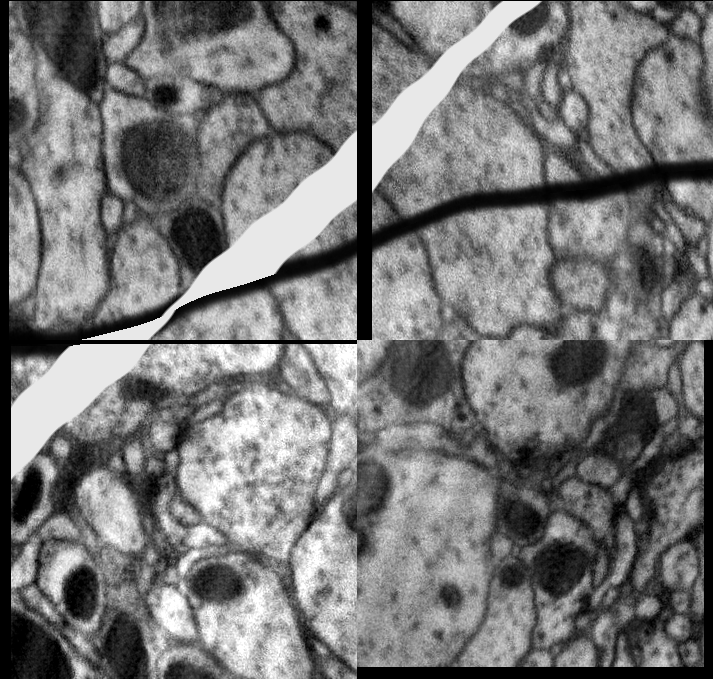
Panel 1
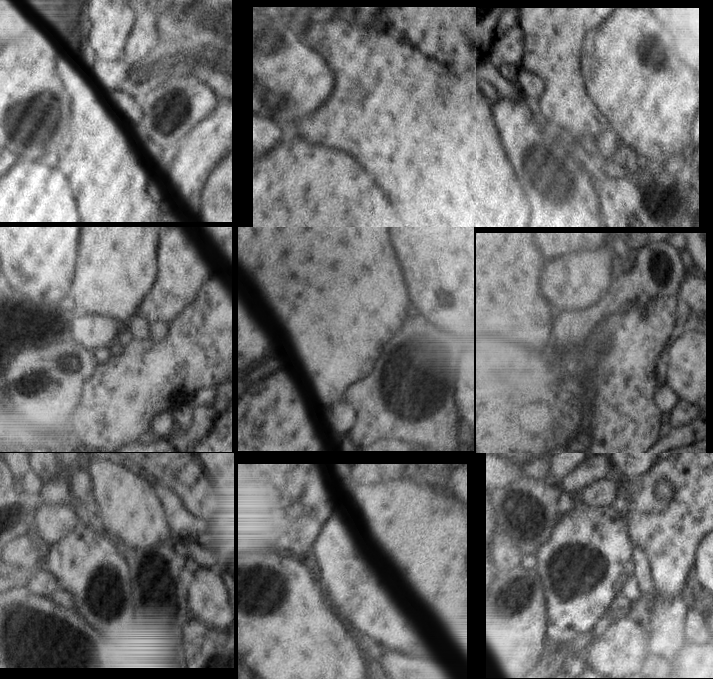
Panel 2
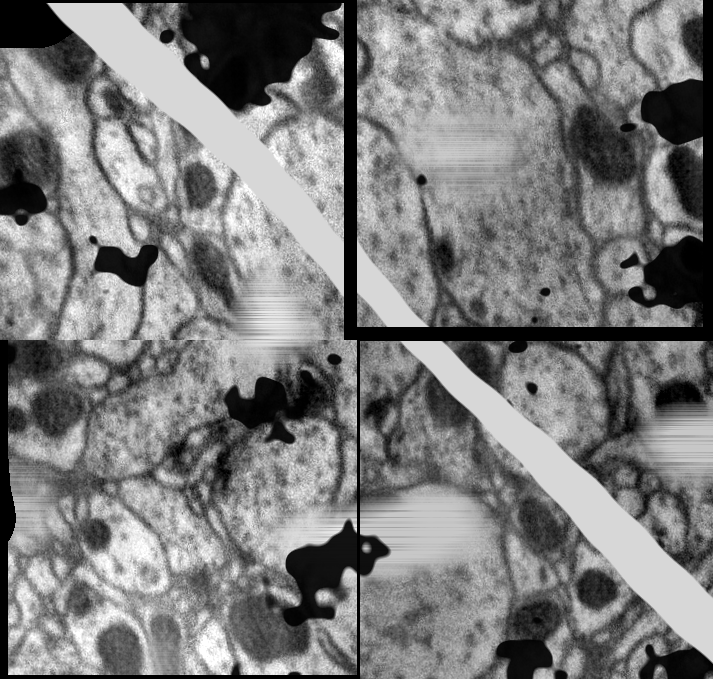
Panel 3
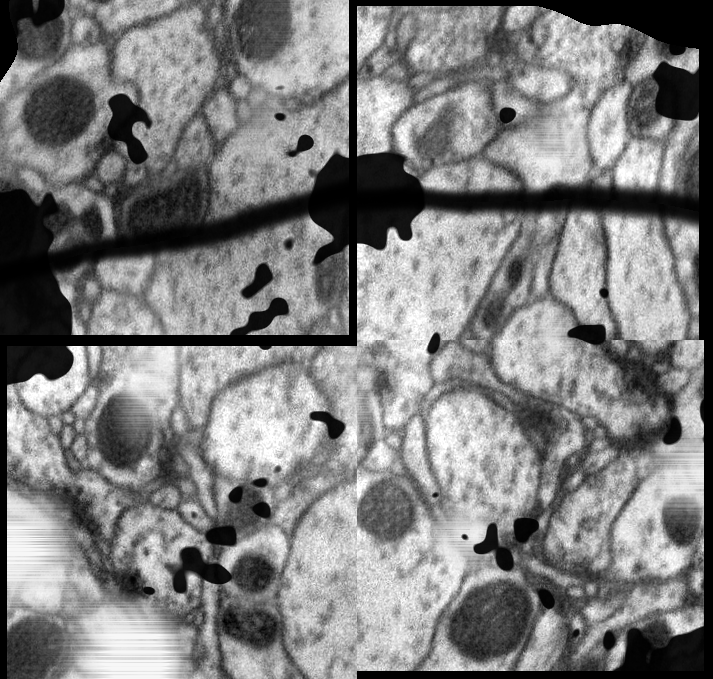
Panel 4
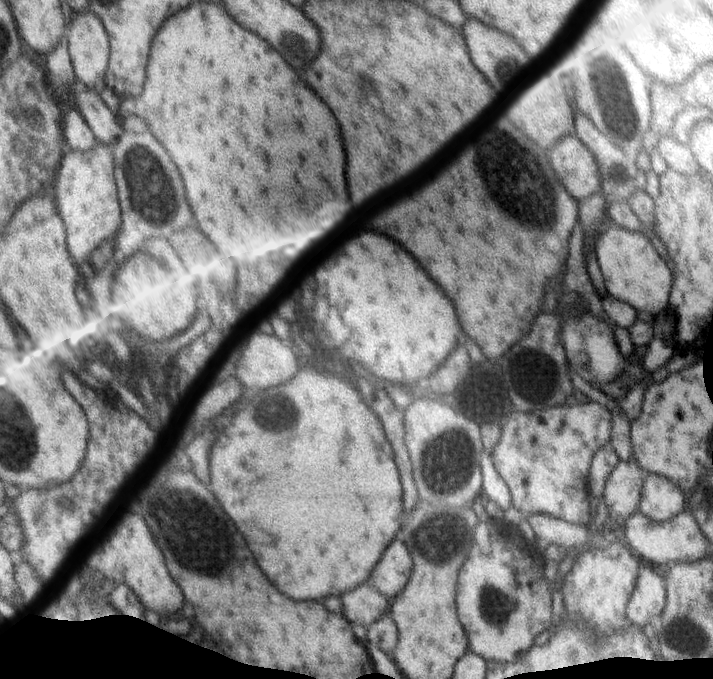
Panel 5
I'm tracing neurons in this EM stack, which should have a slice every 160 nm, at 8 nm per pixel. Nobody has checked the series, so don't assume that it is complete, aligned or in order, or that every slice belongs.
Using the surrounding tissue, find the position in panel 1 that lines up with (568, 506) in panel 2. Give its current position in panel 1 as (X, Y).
(553, 508)

